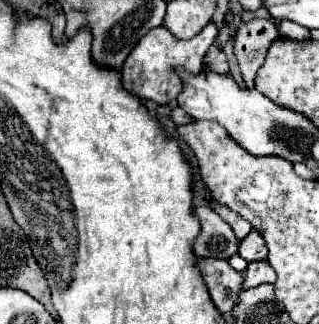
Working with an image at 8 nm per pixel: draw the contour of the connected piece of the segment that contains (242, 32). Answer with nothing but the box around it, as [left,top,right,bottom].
[233,19,279,89]

